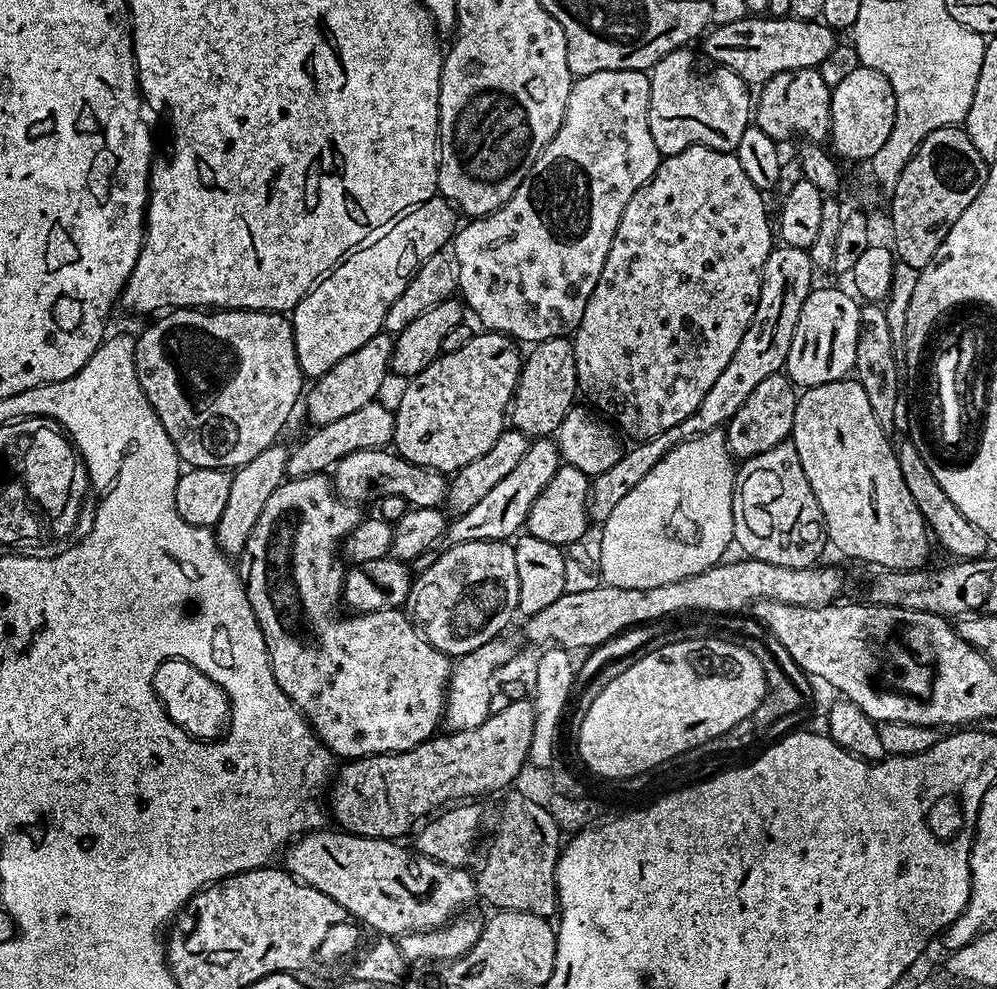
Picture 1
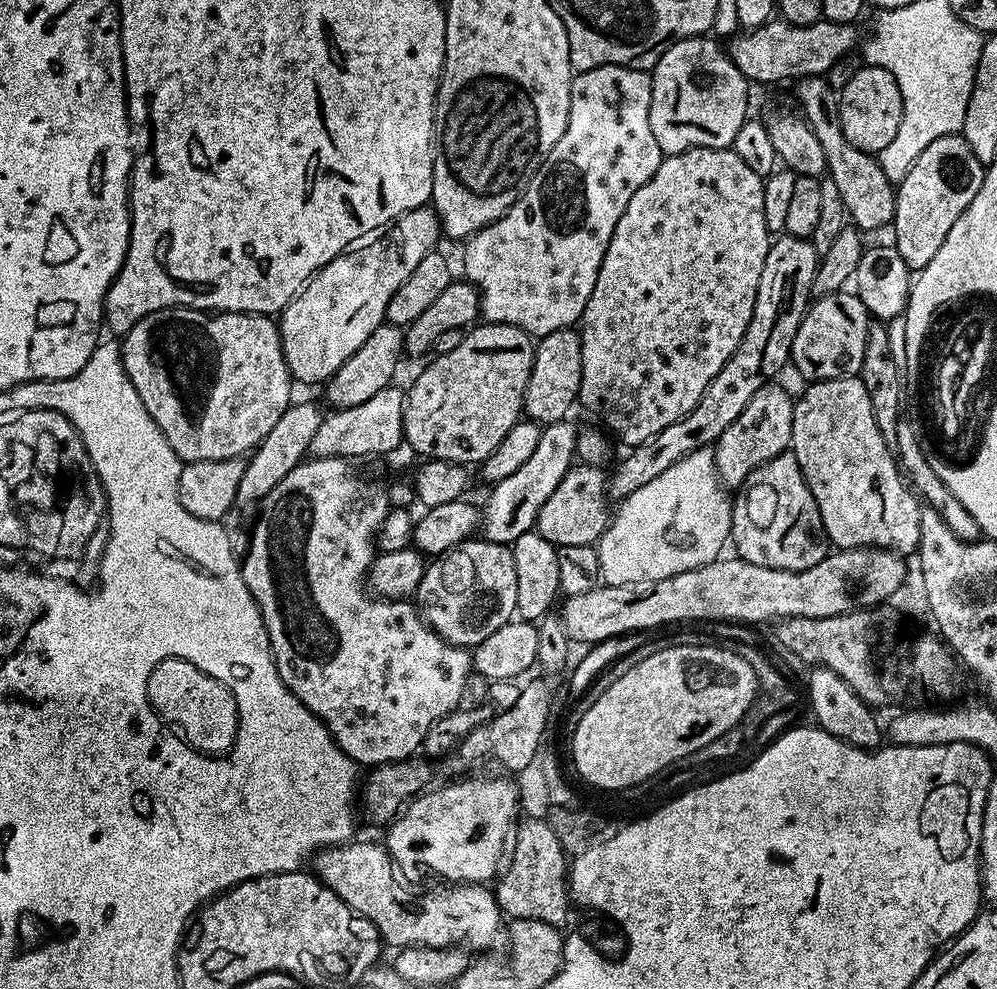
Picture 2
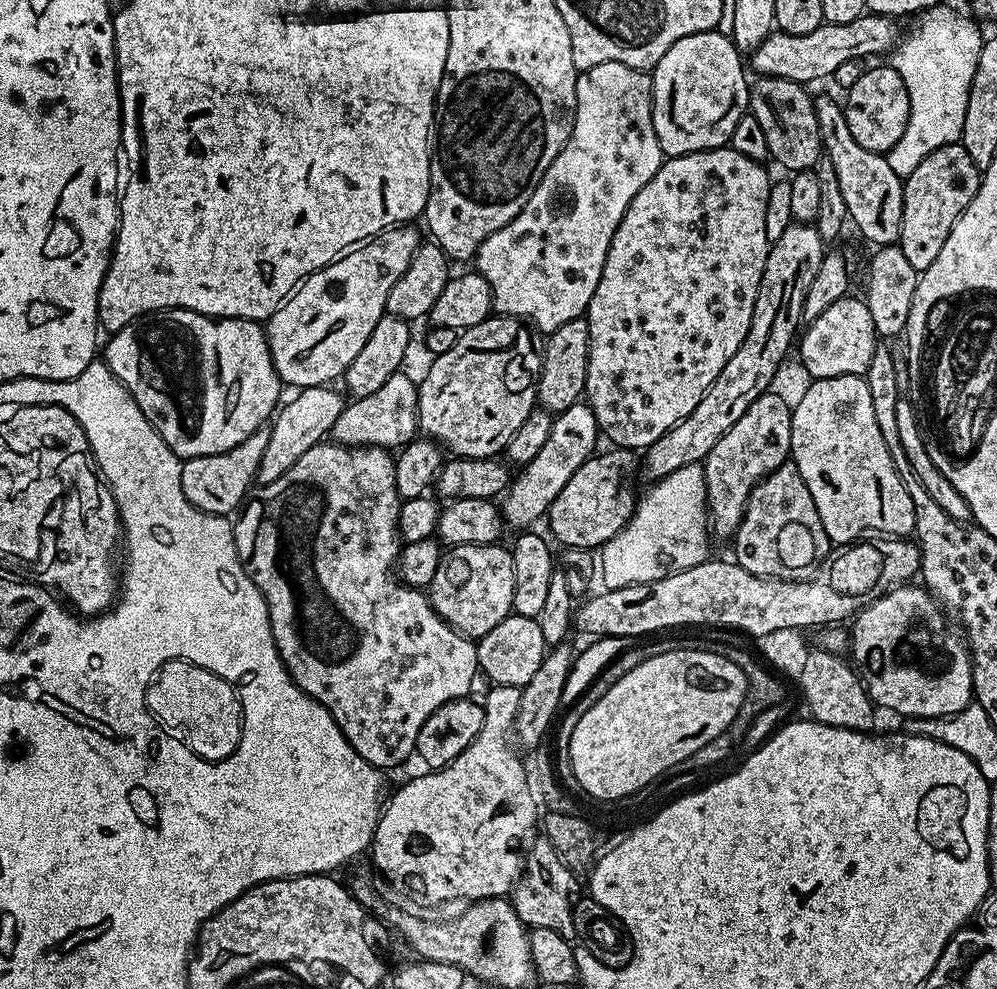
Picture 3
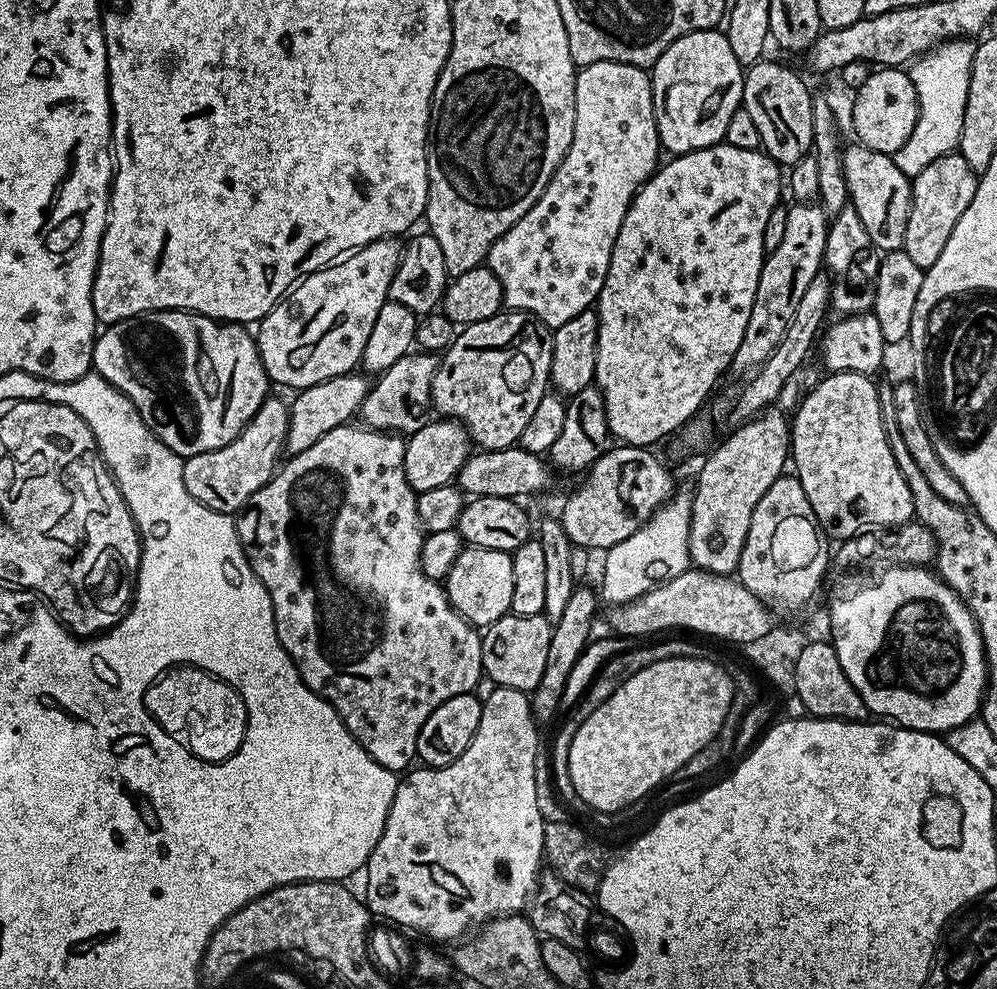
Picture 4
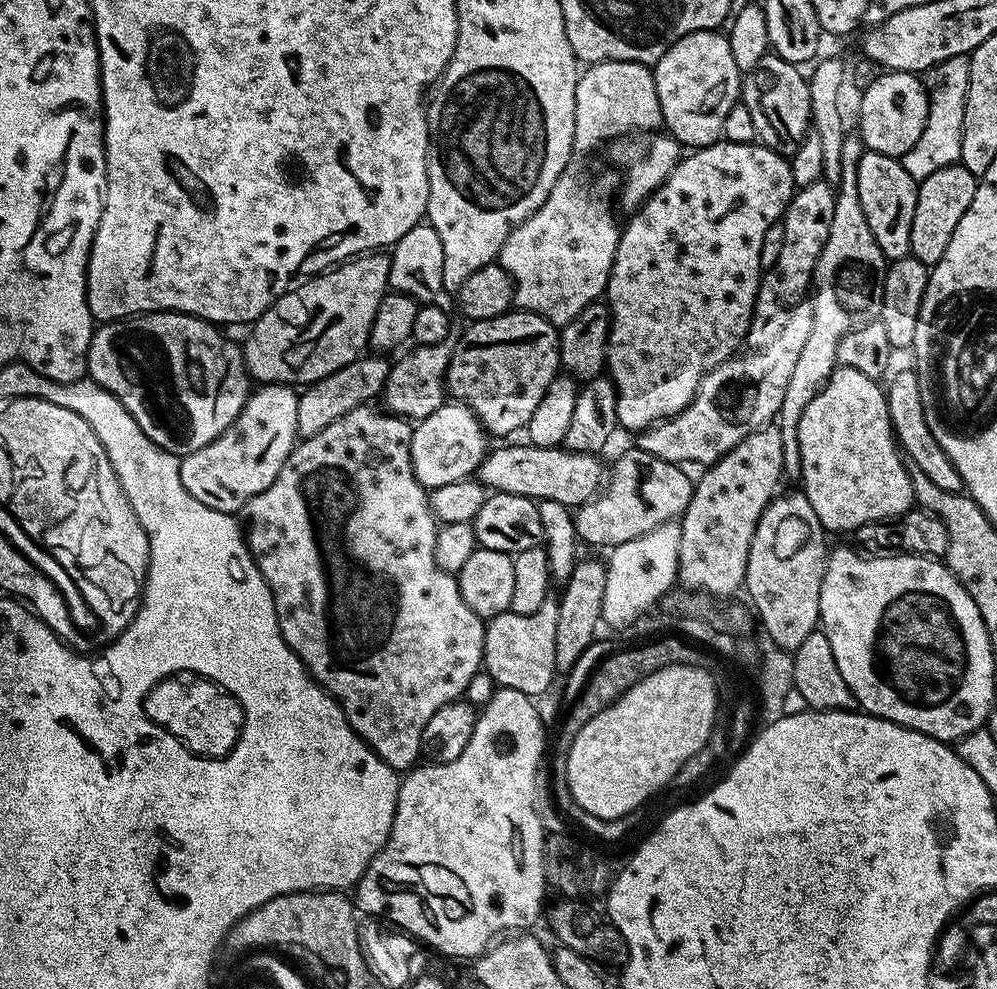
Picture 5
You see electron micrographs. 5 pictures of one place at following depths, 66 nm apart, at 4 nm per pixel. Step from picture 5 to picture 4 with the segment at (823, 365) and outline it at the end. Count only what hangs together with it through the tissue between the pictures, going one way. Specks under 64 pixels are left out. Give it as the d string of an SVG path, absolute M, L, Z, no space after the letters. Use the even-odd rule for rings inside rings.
M850 206L831 219L826 238L824 264L832 278L831 311L841 317L856 316L859 312L870 312L874 302L874 290L878 282L878 266L881 253L870 242L870 234L866 234L866 226L862 226L862 218Z

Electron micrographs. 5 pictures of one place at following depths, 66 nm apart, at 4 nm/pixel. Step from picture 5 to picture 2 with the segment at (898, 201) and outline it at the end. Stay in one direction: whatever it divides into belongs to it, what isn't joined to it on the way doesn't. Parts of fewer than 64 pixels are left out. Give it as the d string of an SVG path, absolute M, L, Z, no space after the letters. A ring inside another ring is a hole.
M805 76L799 81L798 87L799 111L814 134L818 134L818 142L822 142L822 150L828 159L827 175L834 186L838 186L838 194L842 194L844 209L848 211L851 223L865 233L876 232L884 227L887 229L896 212L896 188L893 181L882 174L882 166L875 155L858 150L846 142L846 134L842 134L838 92L828 85L824 76Z

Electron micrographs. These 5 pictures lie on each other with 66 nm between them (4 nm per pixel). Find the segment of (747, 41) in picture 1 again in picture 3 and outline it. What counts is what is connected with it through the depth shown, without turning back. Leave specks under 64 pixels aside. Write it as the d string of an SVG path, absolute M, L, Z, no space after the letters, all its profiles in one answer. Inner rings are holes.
M865 14L854 18L854 22L820 24L818 30L810 30L810 34L786 34L773 30L750 53L750 68L756 71L757 77L777 76L805 86L811 85L811 80L828 80L837 68L852 59L864 60L868 56L880 56L883 52L884 55L891 53L898 43L896 24L891 16Z

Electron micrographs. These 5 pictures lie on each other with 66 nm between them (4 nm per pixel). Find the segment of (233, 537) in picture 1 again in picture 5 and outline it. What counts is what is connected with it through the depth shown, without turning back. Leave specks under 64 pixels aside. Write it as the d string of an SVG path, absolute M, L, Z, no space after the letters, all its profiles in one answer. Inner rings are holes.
M361 355L354 362L342 366L342 370L307 385L299 393L298 433L301 437L313 436L318 434L318 430L326 430L326 426L330 426L330 422L342 418L342 414L367 405L369 402L375 401L372 400L375 396L377 399L381 395L390 364L389 361L384 361L387 359L383 355L368 355Z

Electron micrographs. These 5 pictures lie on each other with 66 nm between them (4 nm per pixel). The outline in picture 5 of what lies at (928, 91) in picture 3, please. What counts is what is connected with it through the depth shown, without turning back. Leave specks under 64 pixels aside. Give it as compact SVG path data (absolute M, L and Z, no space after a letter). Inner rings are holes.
M955 56L939 65L935 73L940 85L930 92L928 117L922 130L922 138L914 142L914 146L902 157L906 174L910 174L917 182L930 178L934 170L942 170L951 164L960 163L962 154L962 122L966 106L966 90L968 89L968 56Z

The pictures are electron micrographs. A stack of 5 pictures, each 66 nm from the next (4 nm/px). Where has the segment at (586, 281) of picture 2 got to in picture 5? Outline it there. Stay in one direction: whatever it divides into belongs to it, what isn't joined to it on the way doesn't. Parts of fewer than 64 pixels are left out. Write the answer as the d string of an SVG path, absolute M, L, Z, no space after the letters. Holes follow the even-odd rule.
M607 60L585 67L579 73L574 102L573 153L592 152L599 144L607 145L633 134L655 133L663 122L656 77L649 65ZM576 162L569 163L546 202L506 238L498 262L510 274L512 299L519 311L533 312L563 326L605 295L622 231L607 196L604 188L592 189L591 178Z

